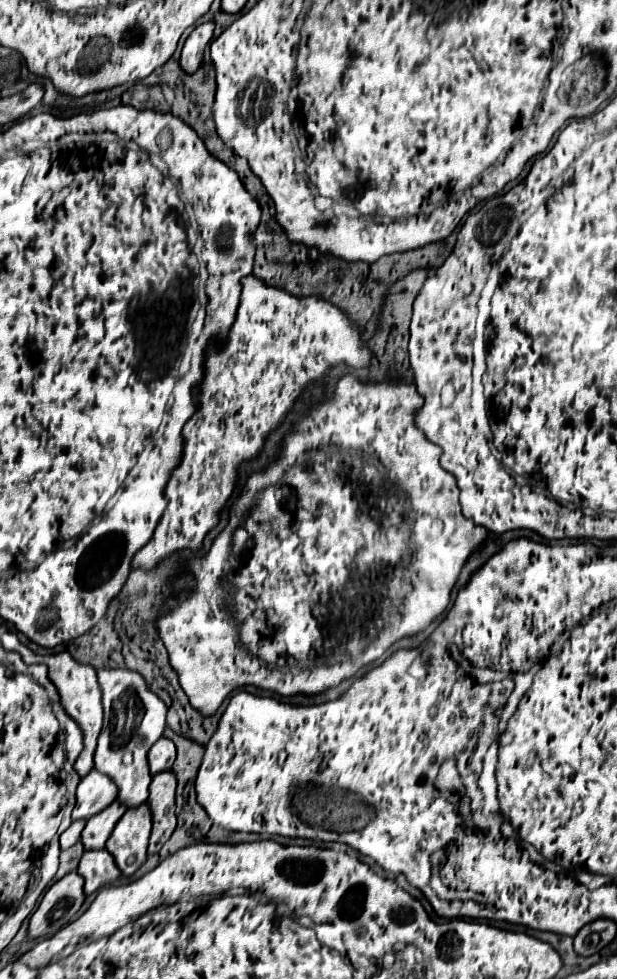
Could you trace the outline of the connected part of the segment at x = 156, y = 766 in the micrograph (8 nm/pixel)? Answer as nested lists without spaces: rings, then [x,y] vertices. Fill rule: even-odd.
[[[161,737],[147,753],[147,759],[149,759],[149,769],[151,769],[151,775],[157,775],[161,771],[169,771],[173,761],[175,761],[175,745],[171,739],[165,739]]]

